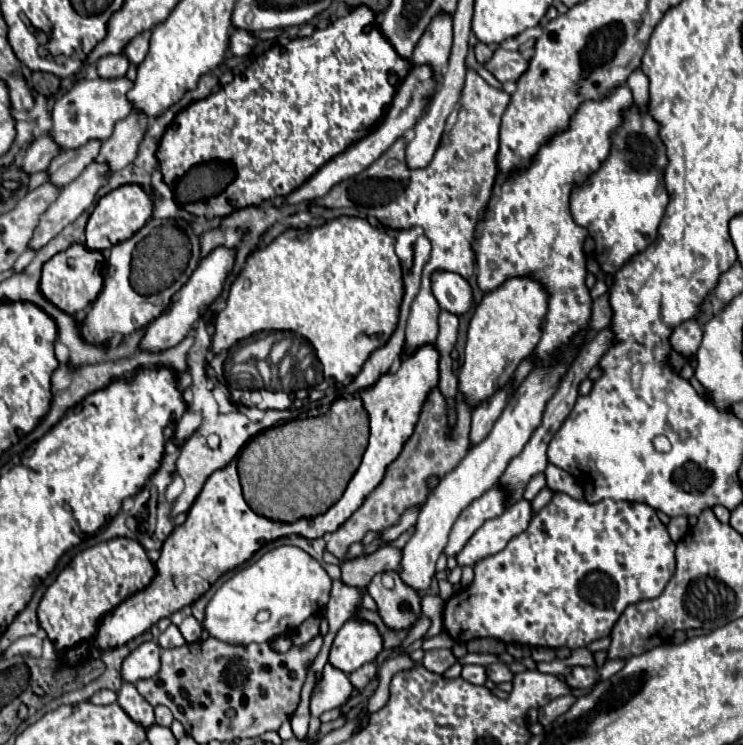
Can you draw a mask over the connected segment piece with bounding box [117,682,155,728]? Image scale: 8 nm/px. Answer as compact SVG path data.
M123 684L121 690L117 692L117 702L119 706L129 714L129 718L137 724L141 724L143 728L149 728L155 724L153 718L153 706L137 692L137 688L133 684Z

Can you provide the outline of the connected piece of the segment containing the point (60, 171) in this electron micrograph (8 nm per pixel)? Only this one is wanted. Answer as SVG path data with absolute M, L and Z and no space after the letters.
M93 142L93 146L85 146L85 150L69 150L69 154L57 154L47 172L49 182L57 188L63 188L65 184L73 182L97 156L97 150L101 148L101 142Z

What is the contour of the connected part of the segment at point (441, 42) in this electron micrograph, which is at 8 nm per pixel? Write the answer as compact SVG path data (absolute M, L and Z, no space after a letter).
M439 12L419 38L411 62L415 66L419 66L421 62L429 62L429 66L433 66L435 78L439 80L443 68L449 62L451 44L453 44L453 16L447 12Z

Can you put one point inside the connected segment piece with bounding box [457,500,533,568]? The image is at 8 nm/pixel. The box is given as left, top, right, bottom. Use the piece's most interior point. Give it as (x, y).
(492, 537)

